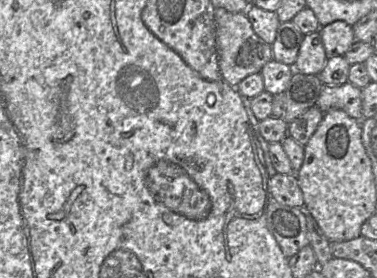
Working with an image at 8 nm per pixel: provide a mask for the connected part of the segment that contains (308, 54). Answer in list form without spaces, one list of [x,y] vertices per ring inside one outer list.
[[[319,32],[304,35],[294,71],[303,74],[318,75],[327,62],[327,55]]]

